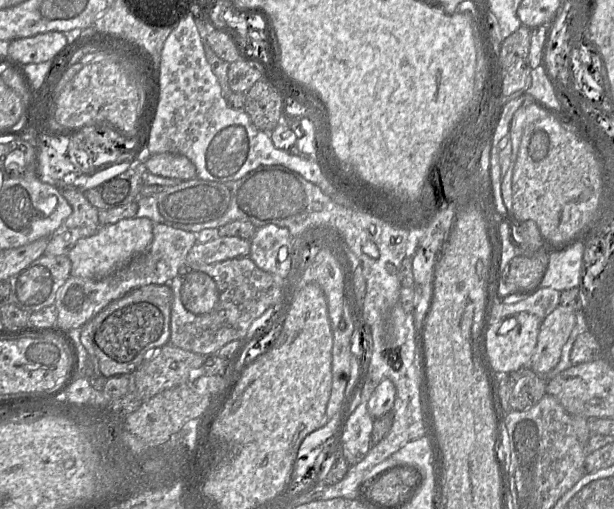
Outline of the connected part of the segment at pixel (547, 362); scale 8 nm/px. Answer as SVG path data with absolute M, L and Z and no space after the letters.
M560 305L542 320L530 368L539 375L547 375L553 370L575 325L576 311Z

